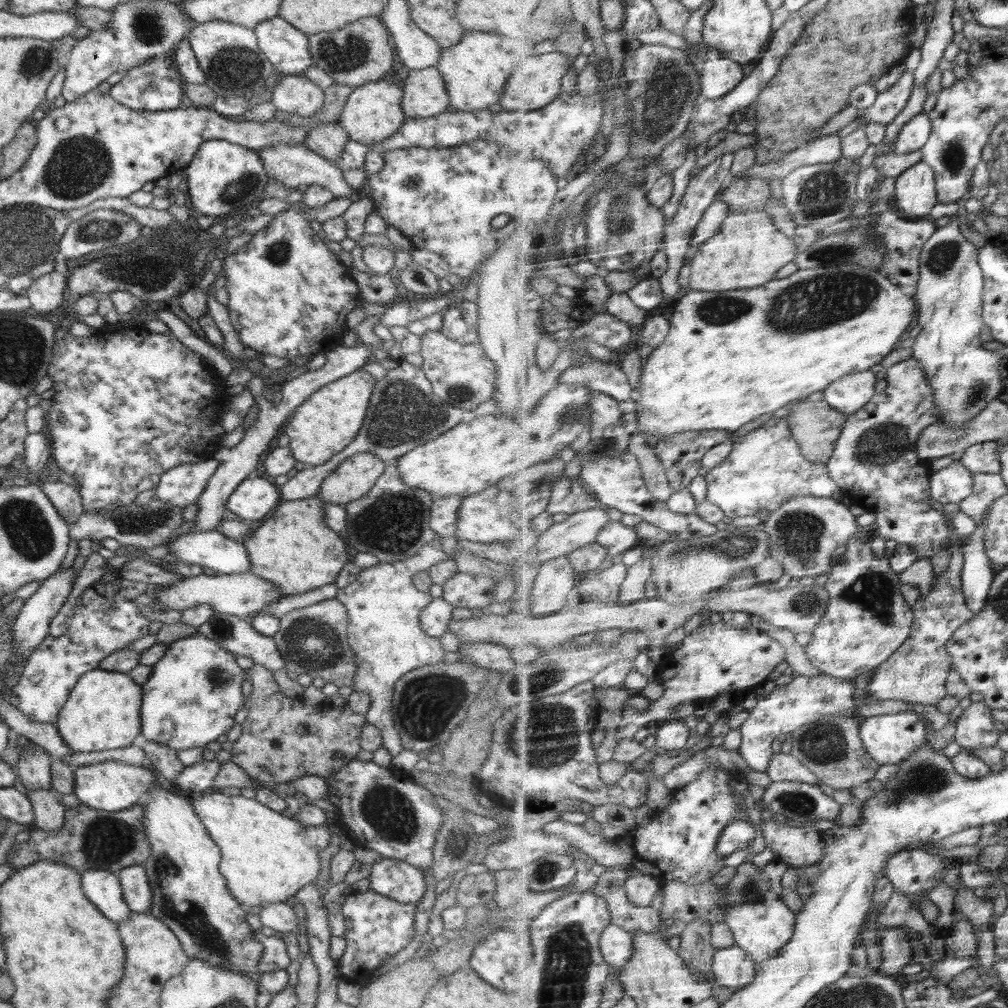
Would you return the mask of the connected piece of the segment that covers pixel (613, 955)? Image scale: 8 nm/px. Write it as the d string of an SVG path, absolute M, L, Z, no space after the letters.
M612 924L612 926L608 926L608 930L603 932L601 947L608 964L612 967L619 967L620 977L623 968L634 956L634 950L636 950L634 935L628 930L624 930L622 926Z

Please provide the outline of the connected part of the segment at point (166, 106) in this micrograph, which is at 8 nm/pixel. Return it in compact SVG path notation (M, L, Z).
M140 65L125 72L109 93L134 110L172 110L182 106L183 85L183 77L174 70L168 78L160 78Z

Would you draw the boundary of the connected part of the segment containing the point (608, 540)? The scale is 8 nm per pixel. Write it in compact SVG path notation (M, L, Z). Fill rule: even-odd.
M610 521L598 534L597 542L610 551L609 558L612 559L641 546L635 526L624 525L621 521Z

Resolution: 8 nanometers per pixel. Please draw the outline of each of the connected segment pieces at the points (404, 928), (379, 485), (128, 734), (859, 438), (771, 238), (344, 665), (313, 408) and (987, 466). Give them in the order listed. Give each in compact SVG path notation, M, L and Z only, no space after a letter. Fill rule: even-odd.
M371 889L368 892L353 892L341 908L344 916L344 939L346 951L337 962L343 978L360 981L380 968L384 960L405 949L415 938L414 918L417 904L402 904L392 898L378 896Z
M396 459L390 460L385 464L384 473L364 496L343 505L347 512L346 529L339 535L351 554L370 552L380 563L406 560L436 537L429 525L434 499L425 490L404 485L396 468Z
M100 668L89 670L70 691L55 725L71 750L92 752L124 748L134 744L141 733L142 697L142 686L134 683L128 674Z
M919 358L900 361L887 374L887 389L851 416L828 467L833 481L844 490L845 500L875 514L876 533L885 540L912 545L921 559L931 559L957 544L951 517L930 504L932 462L922 460L916 450L922 433L938 424L940 408L936 408L935 388Z
M767 211L732 213L718 236L712 238L712 242L701 245L696 253L691 265L690 287L718 292L764 286L800 255L798 243L779 229Z
M328 599L291 610L279 621L278 632L272 638L284 659L287 672L307 674L315 681L332 683L337 687L352 687L357 669L356 653L348 642L347 608L339 600Z
M358 369L319 388L306 402L296 408L292 420L283 428L290 437L289 448L295 461L306 466L319 466L331 460L354 441L362 428L375 386L375 378Z
M997 442L971 446L962 457L964 465L974 474L1002 473L1002 451Z

